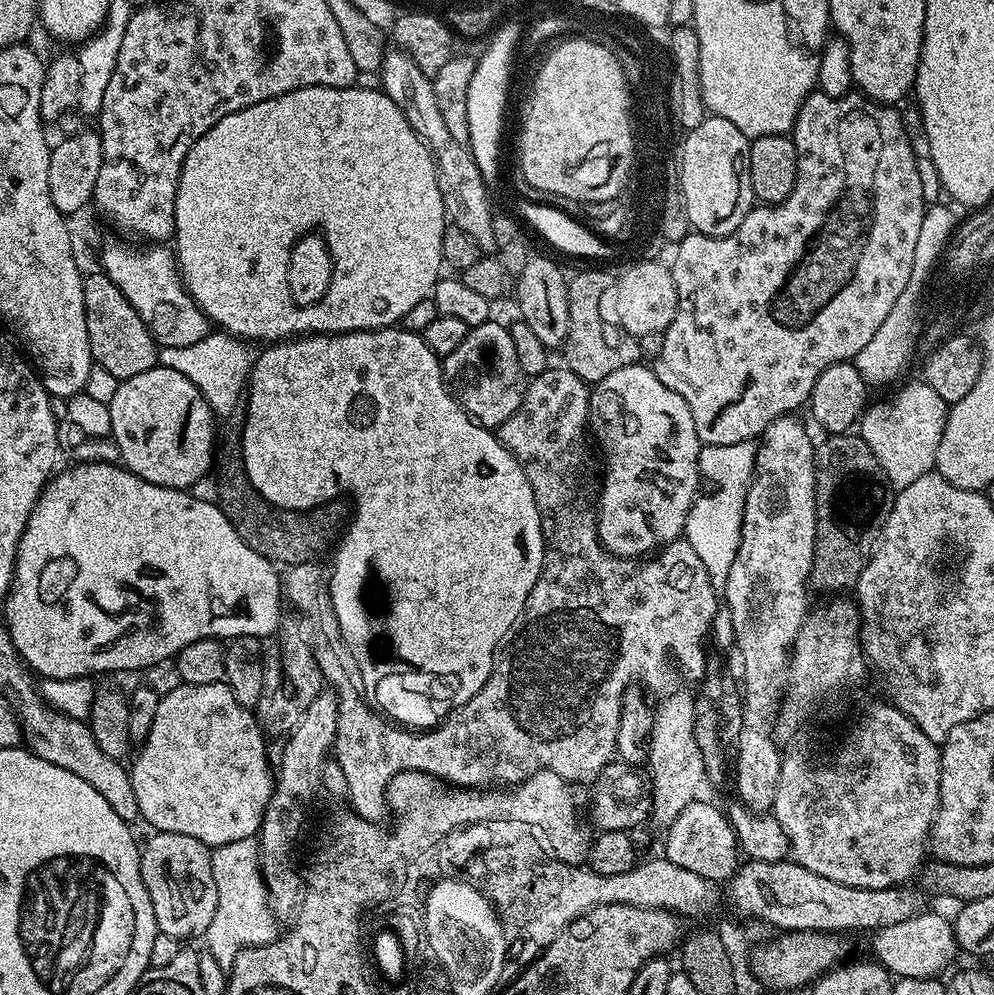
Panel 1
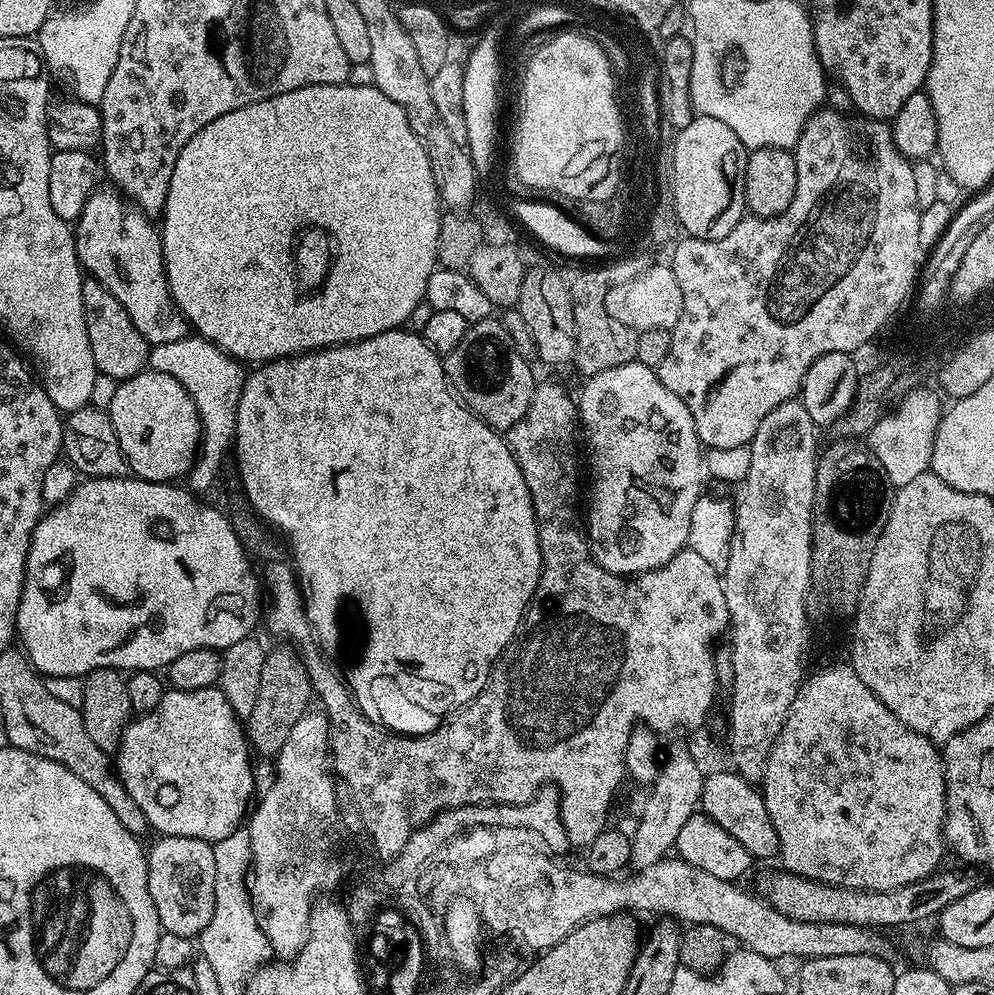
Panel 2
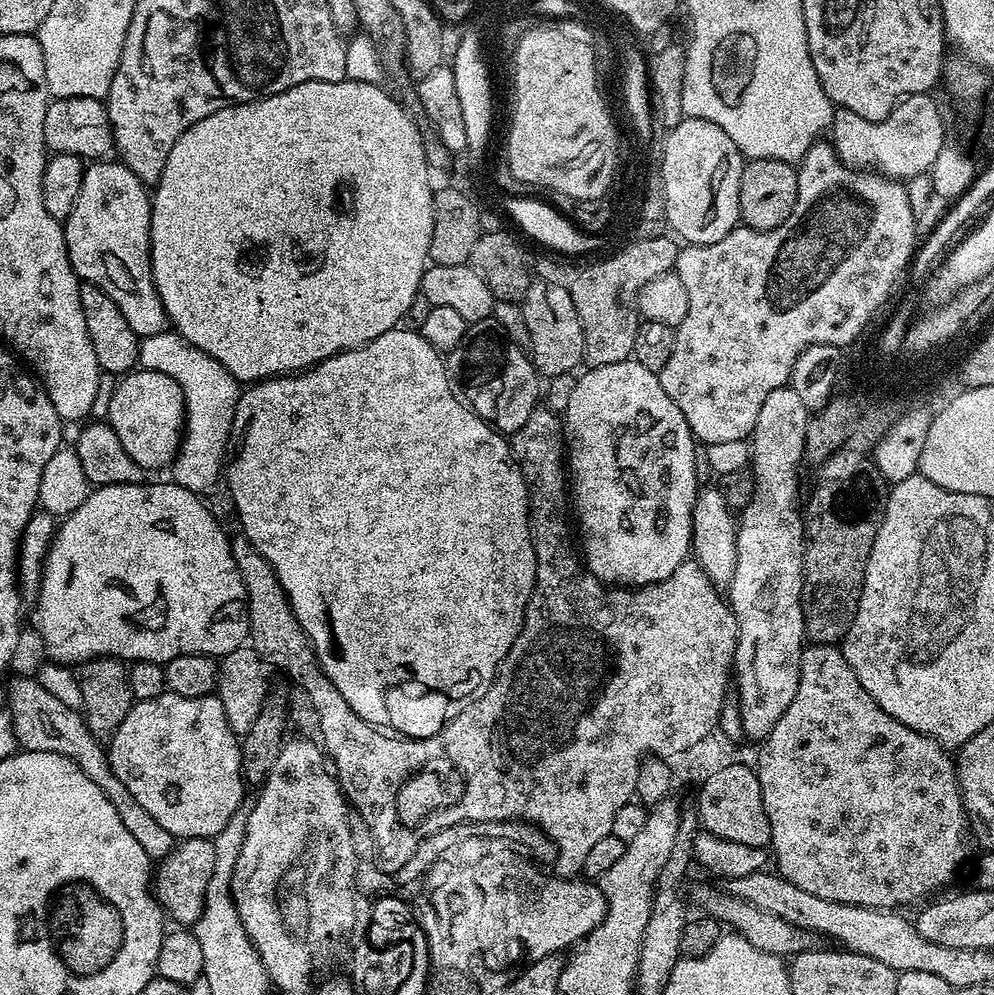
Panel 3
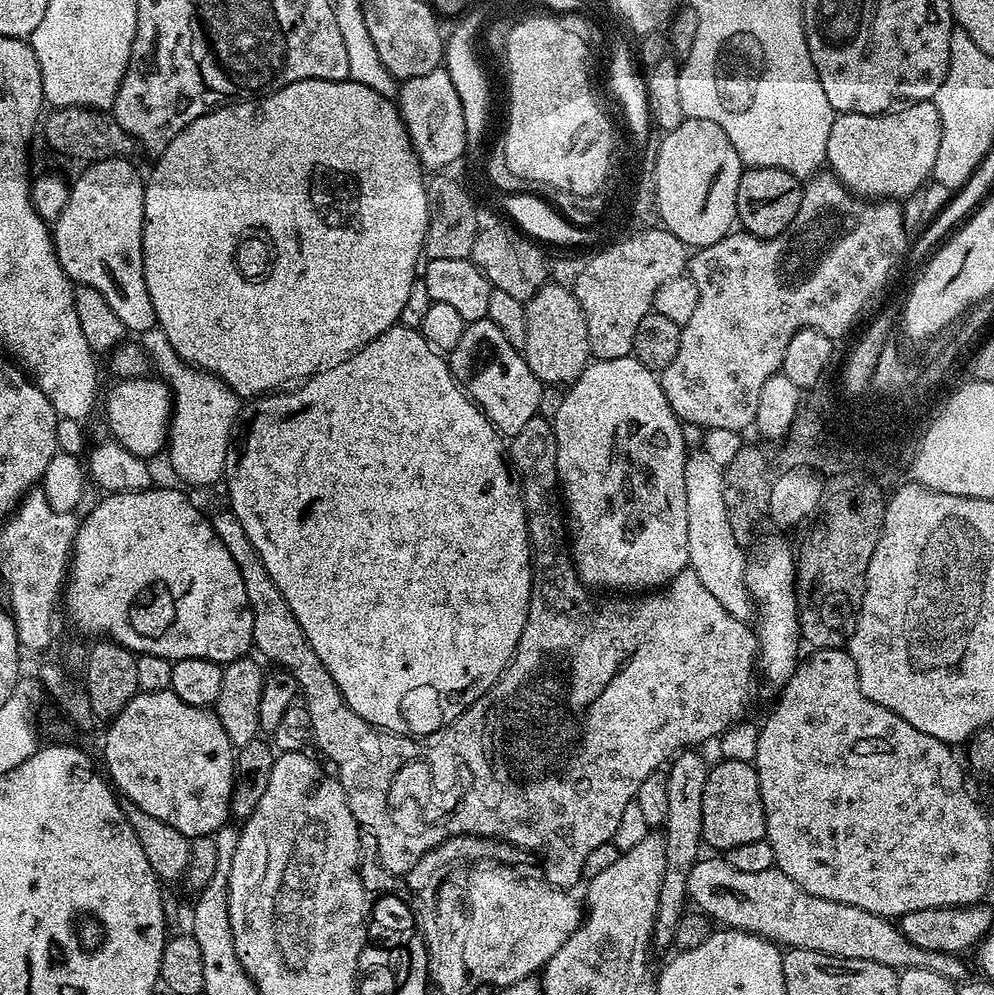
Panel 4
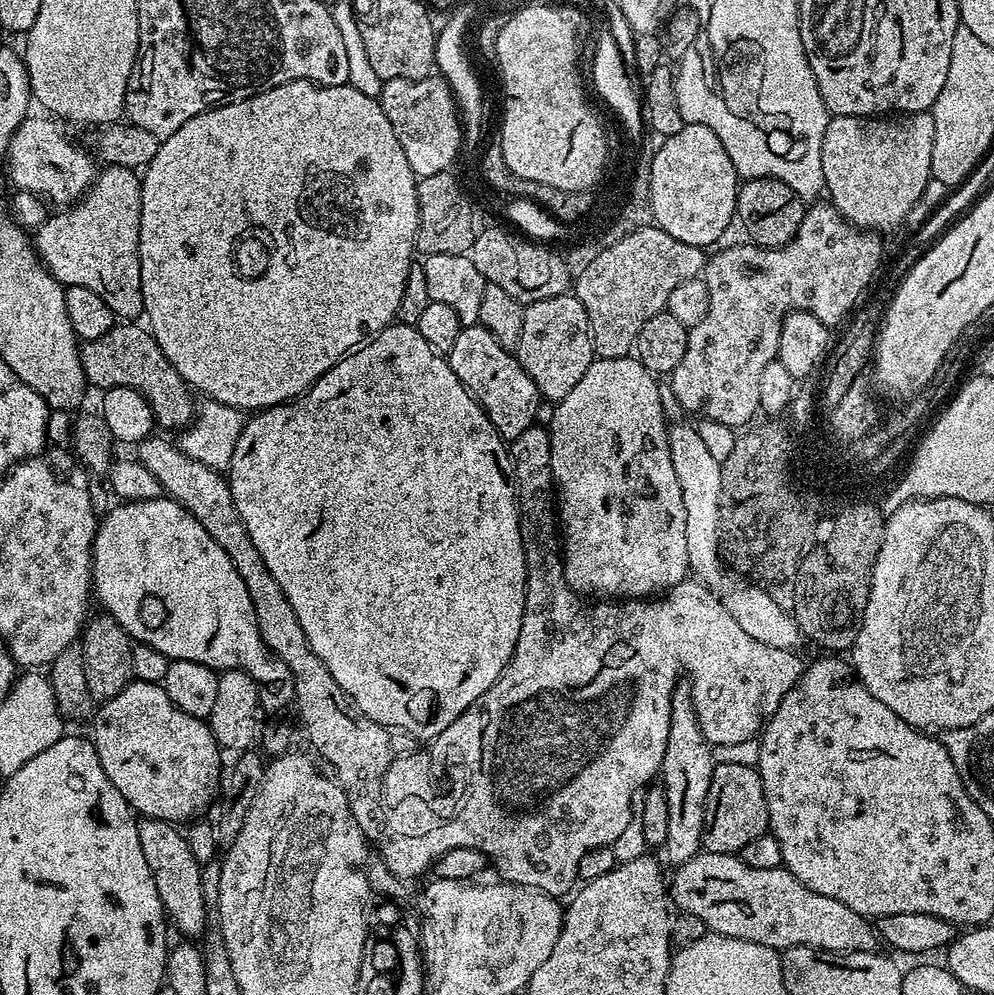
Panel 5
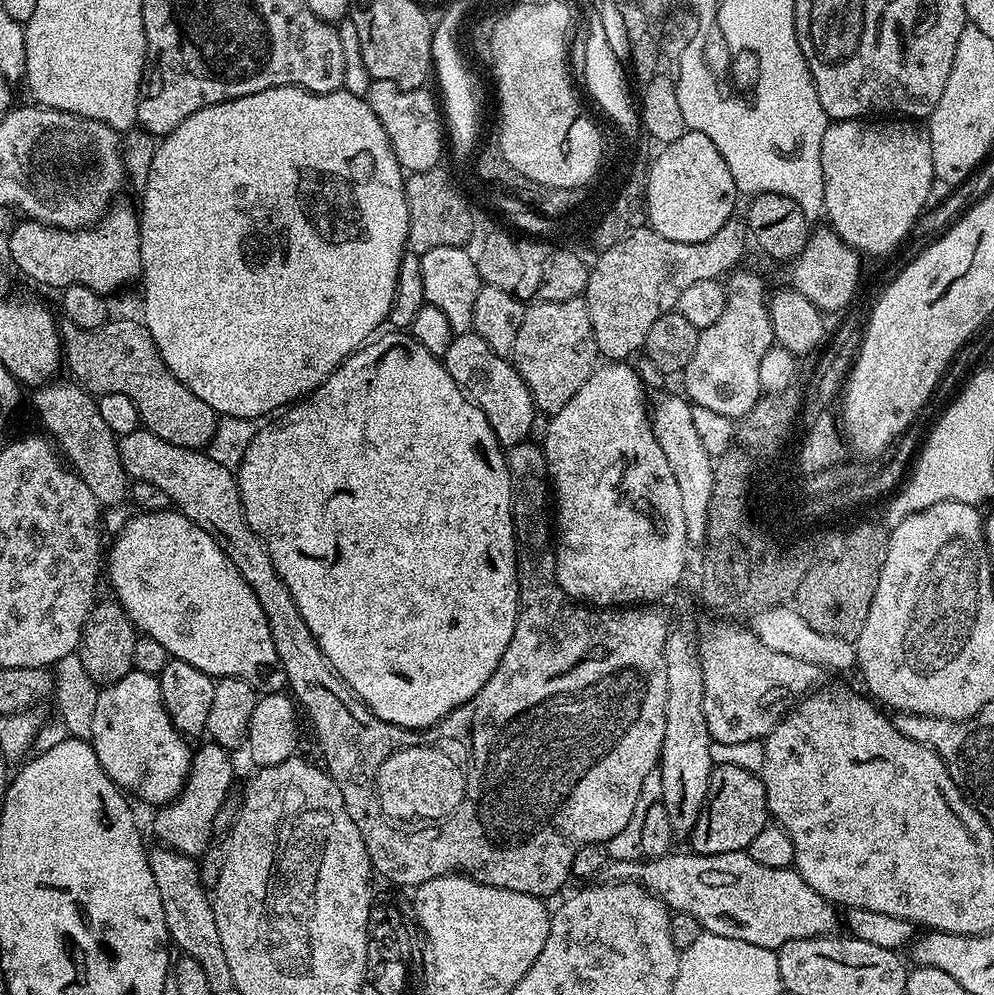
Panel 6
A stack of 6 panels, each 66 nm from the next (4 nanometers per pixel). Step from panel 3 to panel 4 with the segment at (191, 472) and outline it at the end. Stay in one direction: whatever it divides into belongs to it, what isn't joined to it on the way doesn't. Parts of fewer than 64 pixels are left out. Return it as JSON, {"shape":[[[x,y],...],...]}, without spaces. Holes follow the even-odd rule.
{"shape":[[[159,326],[139,333],[138,342],[147,352],[155,375],[167,383],[174,397],[166,445],[166,457],[172,463],[173,474],[196,488],[204,488],[207,484],[219,485],[224,479],[228,445],[234,439],[234,429],[240,419],[241,397],[211,372],[205,372],[194,364],[185,364]]]}

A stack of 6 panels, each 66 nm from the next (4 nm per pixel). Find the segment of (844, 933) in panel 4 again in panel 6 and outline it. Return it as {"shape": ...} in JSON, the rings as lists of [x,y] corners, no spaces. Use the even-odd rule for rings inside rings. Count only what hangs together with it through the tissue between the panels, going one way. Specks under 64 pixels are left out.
{"shape":[[[691,850],[678,852],[659,856],[656,860],[644,858],[640,861],[611,861],[602,873],[603,879],[608,882],[639,882],[673,913],[693,915],[704,932],[713,932],[722,938],[738,938],[738,942],[750,942],[750,946],[777,950],[792,939],[814,939],[837,931],[838,912],[832,901],[822,898],[822,894],[814,891],[792,868],[762,866],[754,862],[747,851],[709,856],[698,856]]]}

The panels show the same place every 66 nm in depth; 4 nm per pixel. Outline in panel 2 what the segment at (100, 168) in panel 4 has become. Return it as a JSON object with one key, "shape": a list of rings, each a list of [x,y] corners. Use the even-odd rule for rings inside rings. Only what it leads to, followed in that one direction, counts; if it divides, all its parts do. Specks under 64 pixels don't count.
{"shape":[[[100,186],[92,191],[80,219],[75,221],[74,235],[80,267],[91,279],[97,280],[103,288],[108,288],[110,294],[118,298],[118,302],[122,302],[126,314],[130,314],[130,322],[134,322],[138,334],[142,334],[149,345],[178,342],[183,336],[189,335],[190,325],[188,319],[178,310],[168,289],[157,225],[150,222],[149,217],[129,203],[115,187],[107,187]]]}

